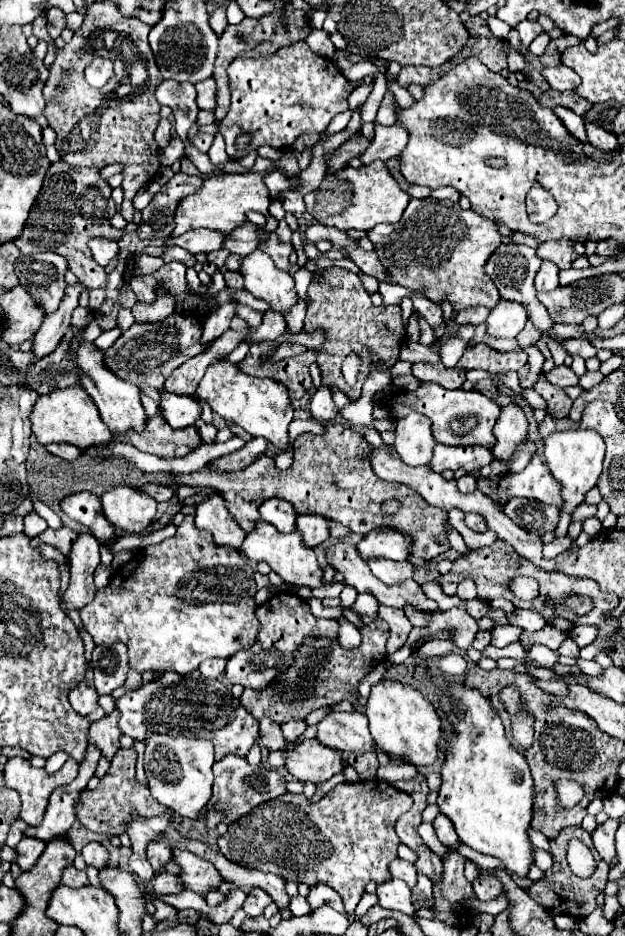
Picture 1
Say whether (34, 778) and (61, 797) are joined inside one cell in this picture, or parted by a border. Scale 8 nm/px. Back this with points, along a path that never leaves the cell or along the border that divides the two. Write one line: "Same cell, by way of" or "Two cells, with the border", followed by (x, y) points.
Two cells, with the border (29, 827), (38, 826), (42, 822), (52, 792), (56, 788), (70, 784), (70, 782), (76, 779), (79, 772), (79, 764)

